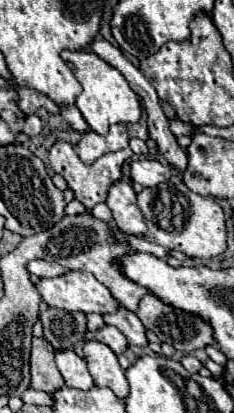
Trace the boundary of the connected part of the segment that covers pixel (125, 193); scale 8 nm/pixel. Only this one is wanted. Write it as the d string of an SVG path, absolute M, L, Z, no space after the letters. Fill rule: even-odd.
M116 181L108 189L108 207L112 209L114 223L130 235L146 235L146 223L136 203L136 193L130 181Z

